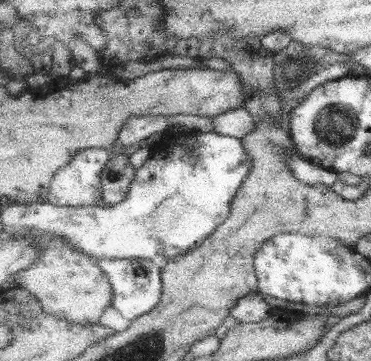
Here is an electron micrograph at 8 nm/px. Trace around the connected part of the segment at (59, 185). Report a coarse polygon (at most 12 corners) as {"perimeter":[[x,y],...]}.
{"perimeter":[[90,148],[54,176],[48,202],[94,205],[113,151]]}

